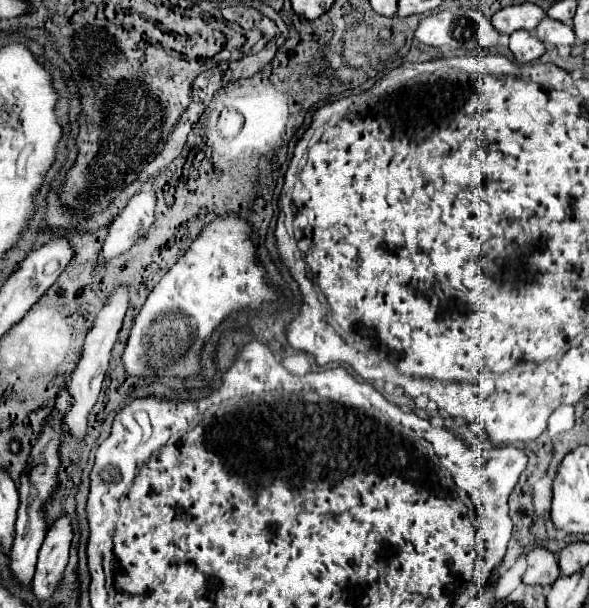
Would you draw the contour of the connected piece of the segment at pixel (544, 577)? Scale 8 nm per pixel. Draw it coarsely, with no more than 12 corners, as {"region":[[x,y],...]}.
{"region":[[527,554],[525,584],[547,588],[559,578],[555,554]]}

